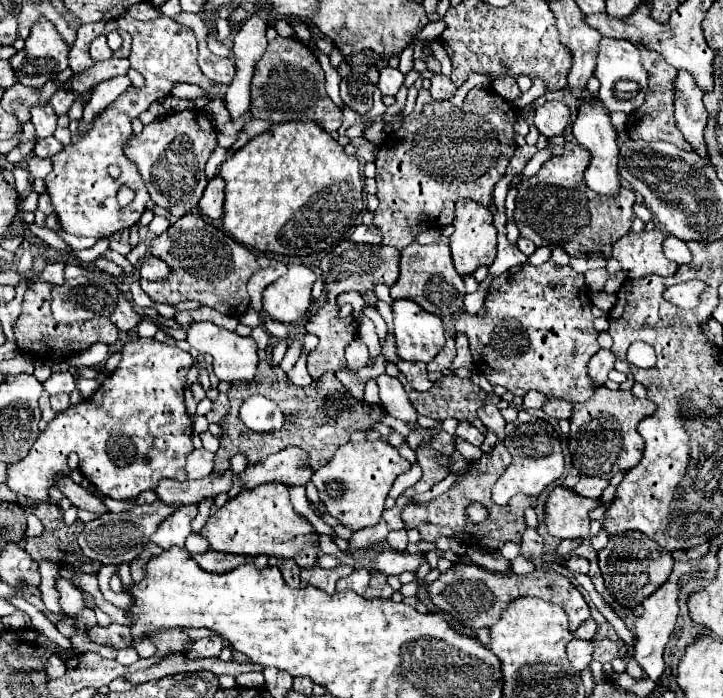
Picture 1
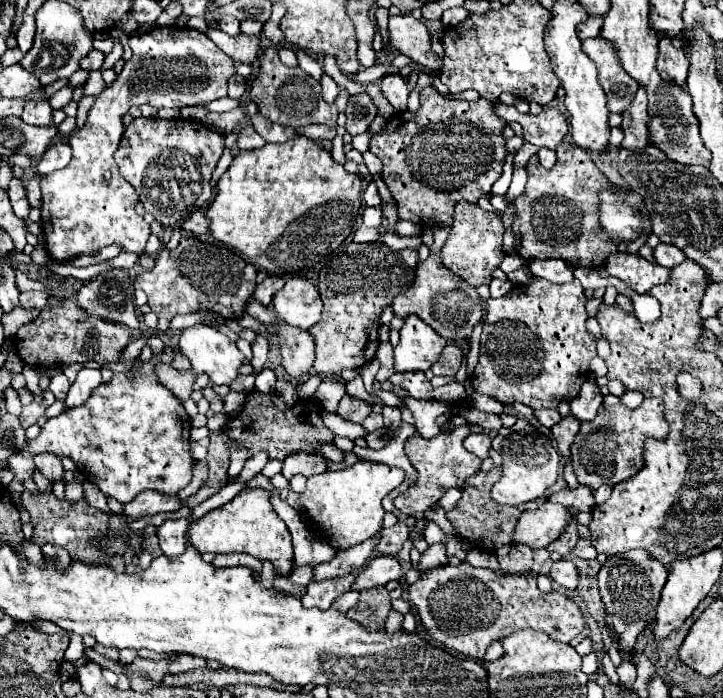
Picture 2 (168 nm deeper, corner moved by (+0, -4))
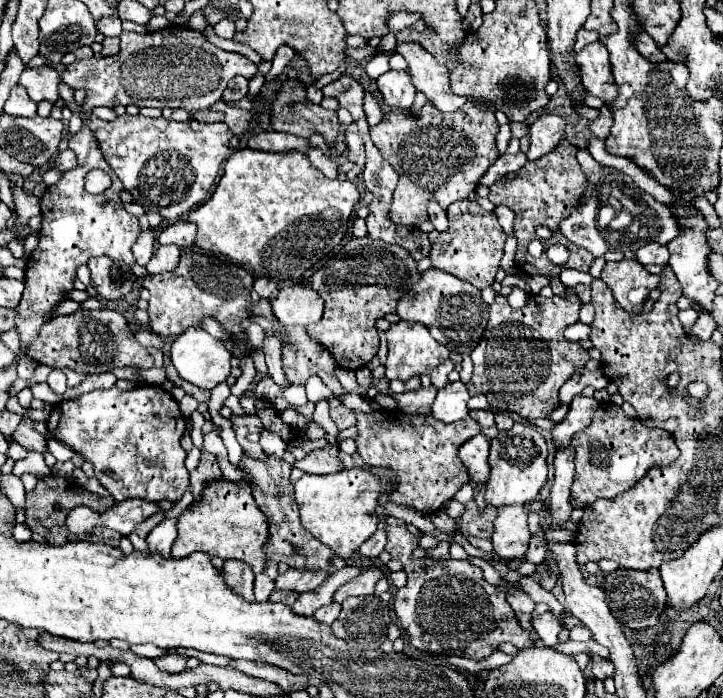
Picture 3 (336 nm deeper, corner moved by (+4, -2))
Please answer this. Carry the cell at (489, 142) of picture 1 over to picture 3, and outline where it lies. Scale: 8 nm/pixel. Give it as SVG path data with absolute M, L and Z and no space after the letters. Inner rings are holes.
M427 101L419 115L393 109L381 123L371 127L371 139L379 153L391 163L399 175L397 189L391 203L391 221L397 225L419 225L429 219L427 203L433 199L443 209L453 201L467 199L485 171L499 159L495 137L499 123L493 109L479 109L467 101L461 109L445 117L431 101Z

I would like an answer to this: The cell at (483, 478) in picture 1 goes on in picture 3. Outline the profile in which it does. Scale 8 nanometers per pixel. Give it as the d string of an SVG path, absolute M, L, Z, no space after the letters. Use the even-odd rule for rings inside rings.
M471 499L469 503L465 503L463 515L461 515L459 519L455 519L455 523L459 525L459 533L463 533L463 535L491 539L495 513L497 513L497 509L491 509L491 507L487 507L487 509L481 513L479 507L477 507L477 503Z

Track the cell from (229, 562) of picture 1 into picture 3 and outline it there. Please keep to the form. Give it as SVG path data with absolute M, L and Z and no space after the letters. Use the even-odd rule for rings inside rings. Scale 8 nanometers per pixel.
M227 559L223 569L227 571L227 583L231 583L231 587L235 591L241 591L241 597L245 597L247 601L253 601L253 571L251 565L247 565L245 561L239 559Z

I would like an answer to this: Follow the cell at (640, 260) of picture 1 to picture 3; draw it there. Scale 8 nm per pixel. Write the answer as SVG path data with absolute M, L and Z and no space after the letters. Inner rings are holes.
M607 261L601 279L611 287L617 303L629 311L639 313L641 303L649 297L649 291L659 285L659 275L651 275L639 261Z

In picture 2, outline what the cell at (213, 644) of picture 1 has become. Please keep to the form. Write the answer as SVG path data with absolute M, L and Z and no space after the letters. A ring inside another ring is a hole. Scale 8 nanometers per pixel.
M177 655L175 661L169 663L169 673L171 675L177 675L177 673L187 673L187 671L193 671L195 667L203 667L205 665L205 659L199 659L199 657L193 657L193 655Z

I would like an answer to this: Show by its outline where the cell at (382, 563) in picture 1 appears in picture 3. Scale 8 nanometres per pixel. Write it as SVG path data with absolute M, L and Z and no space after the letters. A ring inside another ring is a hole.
M369 567L369 569L365 569L359 577L355 577L355 579L351 579L349 583L345 583L337 593L335 593L335 597L333 597L333 601L337 601L337 603L341 603L343 599L347 599L347 597L351 597L351 595L373 595L373 587L375 587L375 583L379 581L379 579L383 579L383 569L381 567Z

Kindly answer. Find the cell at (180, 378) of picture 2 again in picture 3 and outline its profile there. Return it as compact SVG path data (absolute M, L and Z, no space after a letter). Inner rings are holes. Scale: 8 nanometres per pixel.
M79 309L71 315L53 317L41 327L37 337L39 339L29 345L27 357L49 367L69 367L77 373L107 373L115 367L153 367L153 357L135 341L127 319L113 309Z

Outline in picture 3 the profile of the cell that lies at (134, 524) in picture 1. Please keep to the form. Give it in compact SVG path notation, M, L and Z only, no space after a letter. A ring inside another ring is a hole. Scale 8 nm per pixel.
M261 431L261 447L263 447L265 453L281 457L285 453L285 449L287 449L287 443L279 435L275 435L275 433Z

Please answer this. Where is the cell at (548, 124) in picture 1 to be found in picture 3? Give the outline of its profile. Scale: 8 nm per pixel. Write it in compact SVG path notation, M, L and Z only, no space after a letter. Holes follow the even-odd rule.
M543 113L531 127L531 149L527 157L531 161L537 161L539 157L547 155L551 149L559 145L565 133L565 119L555 113Z

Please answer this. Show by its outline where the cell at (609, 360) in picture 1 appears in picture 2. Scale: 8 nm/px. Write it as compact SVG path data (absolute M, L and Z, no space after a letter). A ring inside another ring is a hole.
M587 379L581 385L579 395L575 397L575 401L571 403L571 413L575 415L575 419L579 421L591 421L597 415L597 409L603 403L603 395L599 393L599 387L595 381Z

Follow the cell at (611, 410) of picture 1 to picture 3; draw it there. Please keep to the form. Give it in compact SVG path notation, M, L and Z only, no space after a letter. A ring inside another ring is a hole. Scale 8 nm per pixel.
M605 403L591 425L573 437L575 481L571 487L571 505L587 507L595 499L613 499L631 489L653 465L669 465L679 457L679 449L663 429L649 429L641 421L625 415L615 403Z

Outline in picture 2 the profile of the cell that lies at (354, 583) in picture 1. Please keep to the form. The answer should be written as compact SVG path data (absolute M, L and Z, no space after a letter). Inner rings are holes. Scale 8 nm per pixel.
M347 591L347 593L343 593L331 607L333 607L335 611L345 613L345 611L349 611L349 609L357 603L357 599L359 599L359 593L357 593L357 591Z

